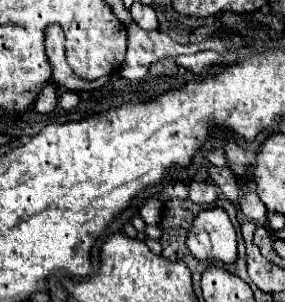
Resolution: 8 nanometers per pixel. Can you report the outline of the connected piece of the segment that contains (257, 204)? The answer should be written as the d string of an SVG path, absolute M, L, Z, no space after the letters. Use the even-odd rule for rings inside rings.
M258 194L244 196L240 200L240 206L242 206L242 212L244 212L244 216L248 220L254 220L254 222L258 222L262 226L268 226L268 222L266 222L266 206L260 202Z

